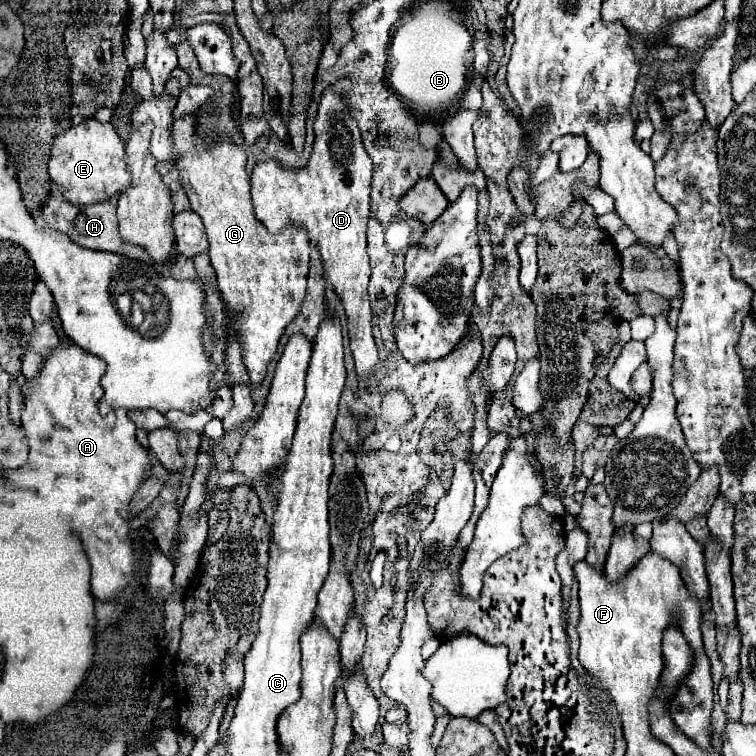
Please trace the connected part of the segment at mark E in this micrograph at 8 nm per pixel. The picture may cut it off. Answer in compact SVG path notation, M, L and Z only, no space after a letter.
M88 118L64 134L58 134L48 162L48 174L50 180L58 184L62 196L74 206L112 200L130 186L124 144L112 124L100 124L96 118Z

